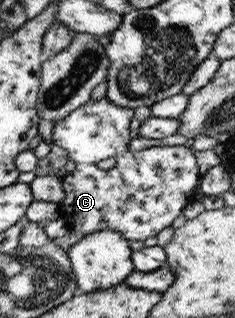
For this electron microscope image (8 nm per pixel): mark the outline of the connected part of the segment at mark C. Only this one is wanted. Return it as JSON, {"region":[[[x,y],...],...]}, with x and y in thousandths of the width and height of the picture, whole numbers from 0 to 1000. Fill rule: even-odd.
{"region":[[[451,305],[421,318],[370,318],[332,343],[298,352],[272,374],[230,387],[209,450],[268,462],[294,500],[319,506],[319,535],[264,560],[277,619],[251,638],[251,657],[298,711],[311,752],[336,758],[387,733],[481,720],[506,726],[540,758],[617,758],[660,745],[702,714],[719,714],[804,638],[830,632],[830,588],[847,575],[847,519],[821,475],[787,459],[677,459],[613,465],[591,475],[549,469],[562,418],[553,393],[570,346],[502,336]],[[489,500],[468,531],[426,531],[417,506]]]}

